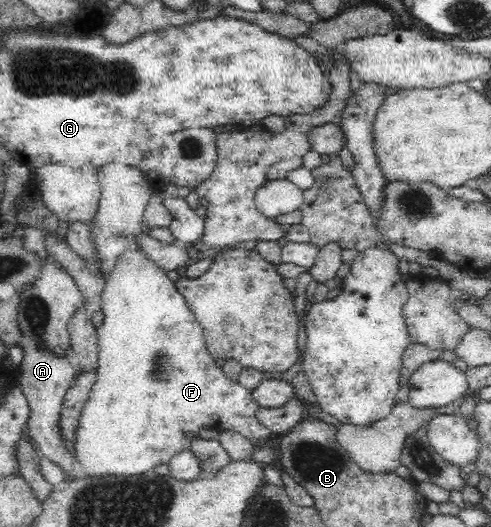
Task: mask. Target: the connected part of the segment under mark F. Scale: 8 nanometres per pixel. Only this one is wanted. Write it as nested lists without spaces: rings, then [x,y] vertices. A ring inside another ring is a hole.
[[[134,241],[129,247],[120,252],[119,257],[112,266],[112,270],[108,272],[107,279],[104,280],[104,286],[101,290],[101,310],[104,313],[104,320],[103,324],[96,329],[98,332],[97,377],[78,419],[77,431],[77,460],[85,467],[88,476],[139,475],[144,471],[157,467],[157,465],[161,465],[161,463],[168,464],[176,453],[191,447],[194,439],[199,437],[199,431],[203,427],[216,429],[218,432],[235,430],[251,440],[253,445],[271,437],[272,431],[267,429],[262,423],[259,423],[259,420],[256,418],[259,407],[251,397],[251,392],[243,384],[240,384],[238,380],[230,380],[221,368],[215,366],[213,357],[207,351],[202,326],[195,319],[190,307],[187,306],[186,299],[179,293],[178,288],[169,279],[165,270],[149,259],[149,256],[137,245],[137,241]]]

